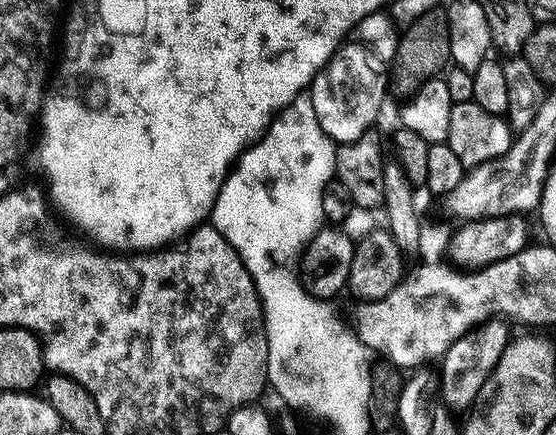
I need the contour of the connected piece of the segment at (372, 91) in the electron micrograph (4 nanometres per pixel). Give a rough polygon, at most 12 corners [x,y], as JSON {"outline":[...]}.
{"outline":[[345,42],[312,79],[318,125],[337,145],[373,130],[389,83]]}

